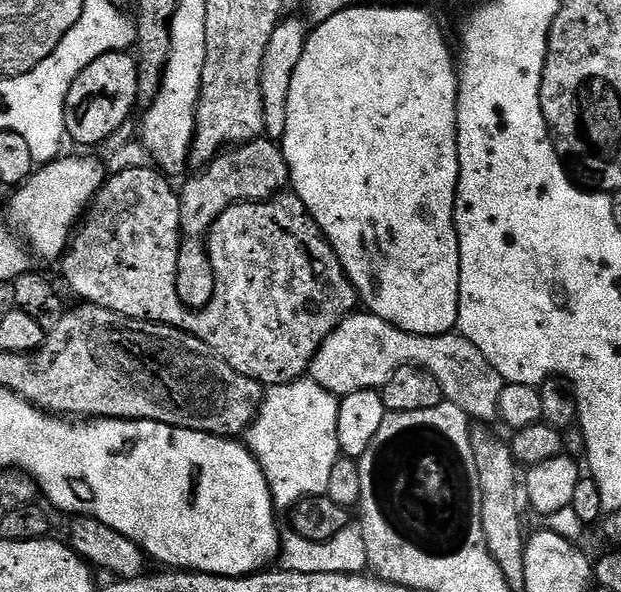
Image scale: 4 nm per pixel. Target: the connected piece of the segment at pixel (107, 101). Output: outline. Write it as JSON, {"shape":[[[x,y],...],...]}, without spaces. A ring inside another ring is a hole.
{"shape":[[[127,52],[106,54],[93,60],[93,64],[73,80],[73,88],[69,88],[69,96],[65,100],[65,124],[70,141],[98,147],[132,117],[131,109],[136,109],[139,96],[135,63],[136,59]]]}

